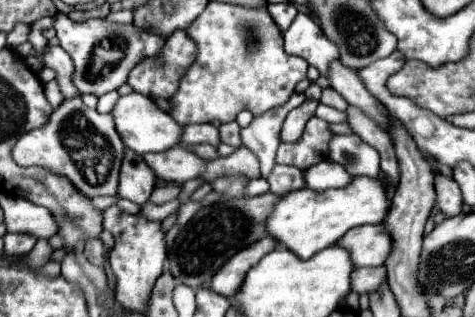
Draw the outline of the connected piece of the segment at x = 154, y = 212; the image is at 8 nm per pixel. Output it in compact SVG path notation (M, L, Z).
M178 199L167 202L163 205L155 205L148 201L142 206L140 213L148 220L162 222L170 214L177 211L179 206L180 202Z

